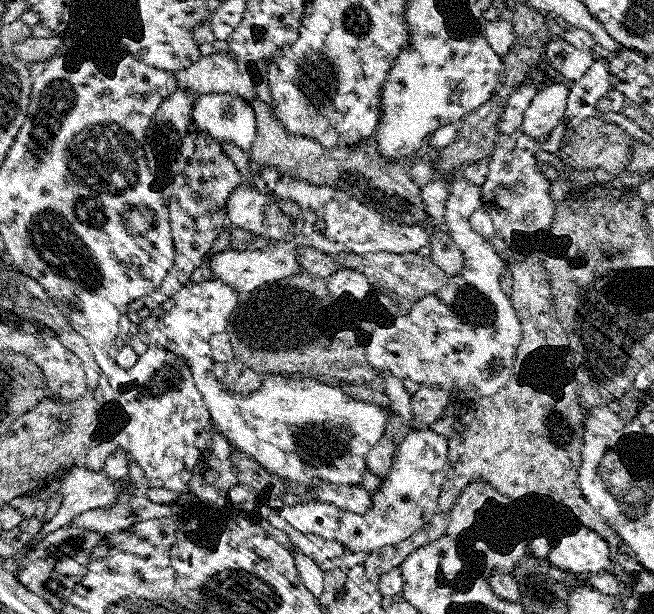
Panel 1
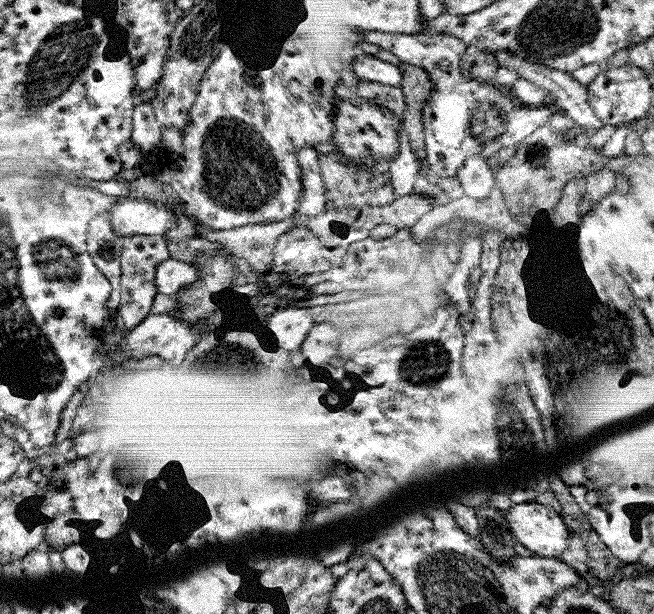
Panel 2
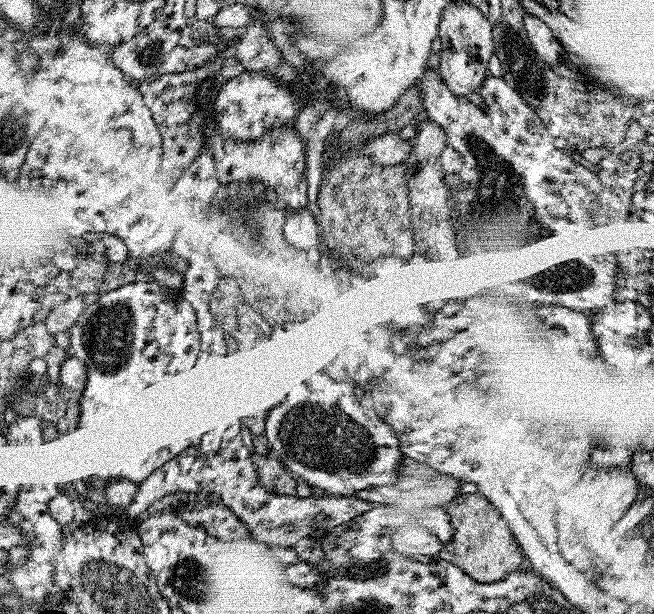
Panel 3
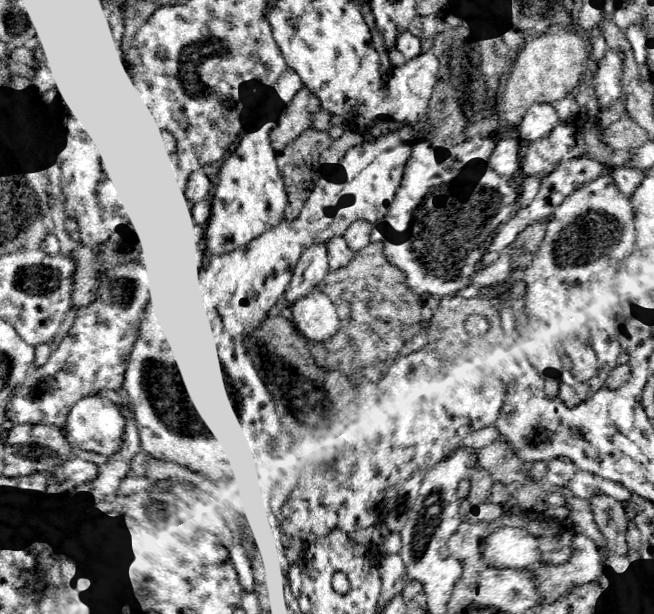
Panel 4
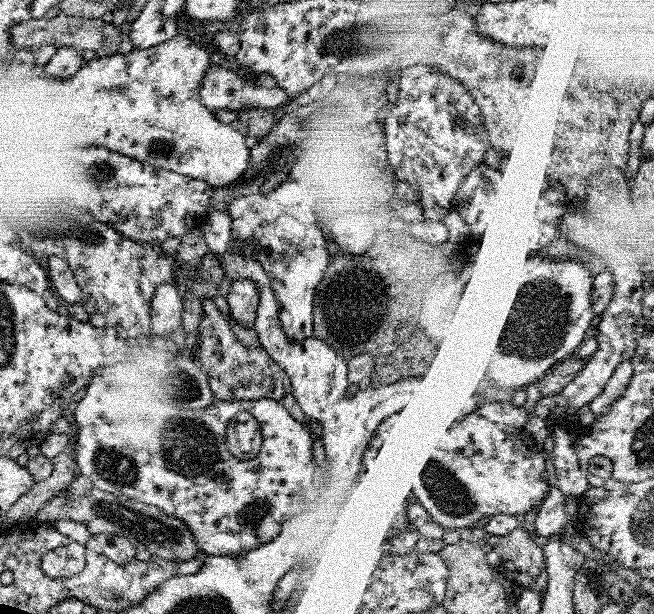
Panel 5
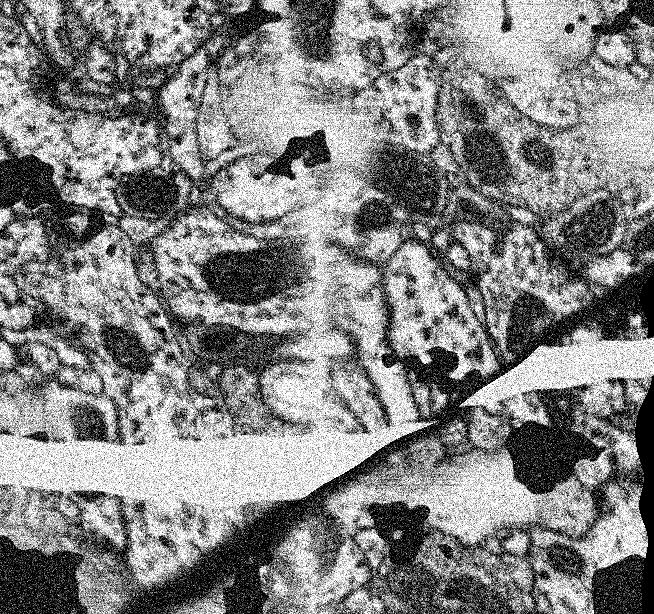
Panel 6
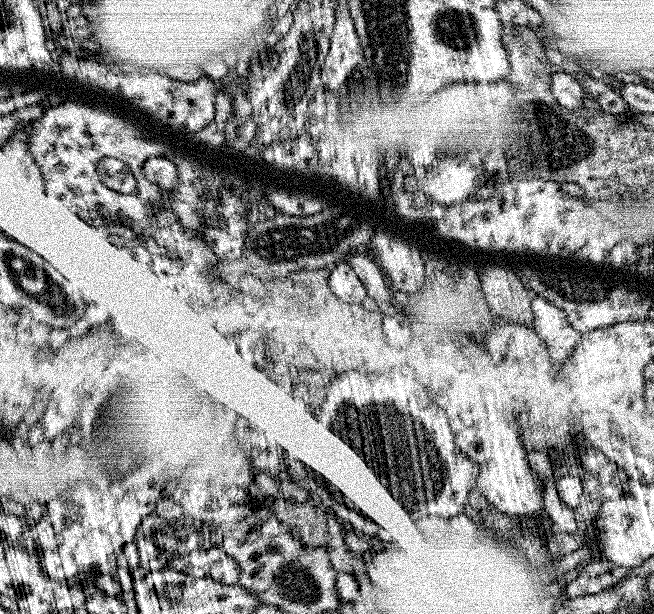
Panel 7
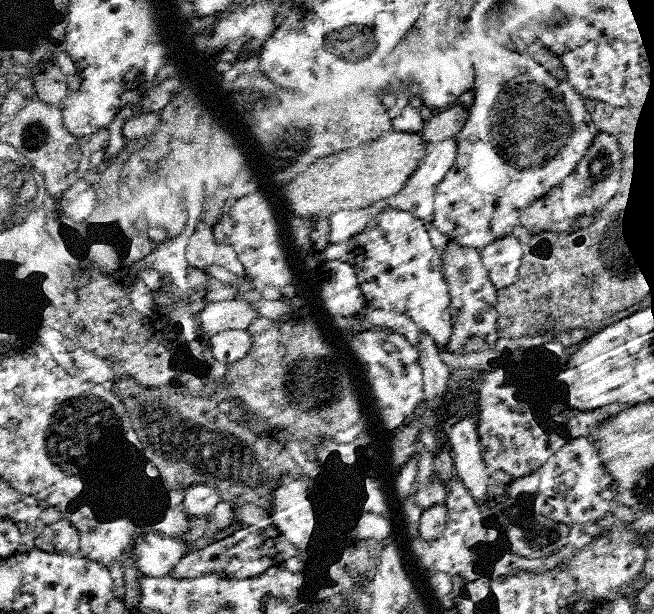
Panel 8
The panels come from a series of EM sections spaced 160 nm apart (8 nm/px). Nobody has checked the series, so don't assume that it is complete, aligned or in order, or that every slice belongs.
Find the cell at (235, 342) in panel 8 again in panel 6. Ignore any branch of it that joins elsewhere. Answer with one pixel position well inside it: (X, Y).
(296, 391)

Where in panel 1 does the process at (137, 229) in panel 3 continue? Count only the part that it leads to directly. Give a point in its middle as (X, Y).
(57, 208)

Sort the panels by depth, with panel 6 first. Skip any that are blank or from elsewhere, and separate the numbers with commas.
6, 4, 7, 3, 5, 1, 2, 8

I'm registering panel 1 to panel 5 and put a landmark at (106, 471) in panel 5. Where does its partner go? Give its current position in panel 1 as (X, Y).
(47, 89)

